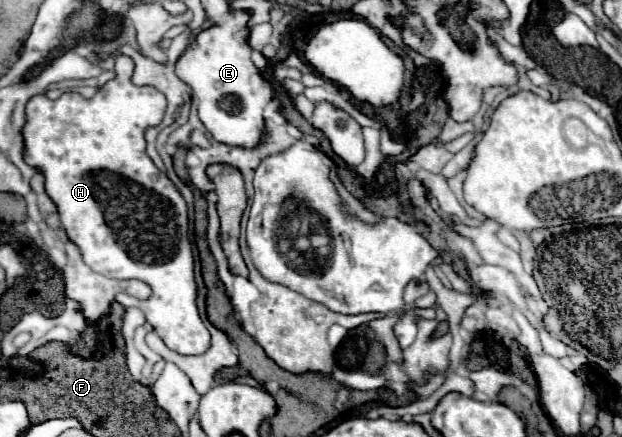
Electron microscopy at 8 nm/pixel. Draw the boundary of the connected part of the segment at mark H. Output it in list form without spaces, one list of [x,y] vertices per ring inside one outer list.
[[[114,55],[115,66],[114,71],[117,73],[115,79],[107,81],[91,99],[83,99],[79,93],[63,93],[59,99],[51,101],[47,99],[45,95],[35,95],[27,107],[25,107],[25,125],[21,129],[23,133],[23,159],[29,167],[37,169],[39,173],[43,173],[47,185],[45,185],[45,193],[51,197],[51,201],[57,205],[57,213],[59,213],[59,219],[61,219],[61,225],[67,233],[67,237],[79,247],[81,255],[83,255],[83,261],[95,271],[95,273],[101,273],[105,277],[111,277],[111,279],[139,279],[139,281],[145,281],[149,287],[151,287],[151,297],[147,301],[139,301],[135,297],[125,297],[125,299],[117,299],[121,305],[125,307],[137,307],[143,311],[145,319],[153,325],[155,333],[165,341],[165,345],[181,355],[197,355],[197,353],[205,353],[205,349],[209,347],[209,331],[205,329],[201,317],[199,317],[199,311],[197,311],[197,305],[195,305],[195,297],[197,297],[197,285],[193,281],[193,253],[191,253],[191,243],[189,243],[189,237],[187,237],[187,229],[189,229],[189,219],[187,219],[187,205],[185,205],[185,199],[181,197],[181,193],[175,189],[175,185],[169,181],[169,177],[165,173],[161,173],[153,161],[147,157],[145,153],[145,139],[143,139],[143,133],[147,127],[153,127],[153,125],[159,125],[161,119],[163,119],[163,113],[165,113],[165,95],[161,91],[157,91],[155,87],[137,87],[131,83],[129,75],[133,73],[133,61],[125,55]]]

